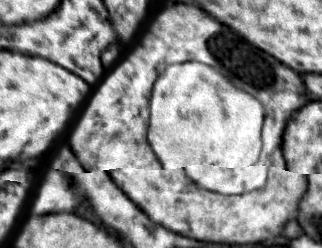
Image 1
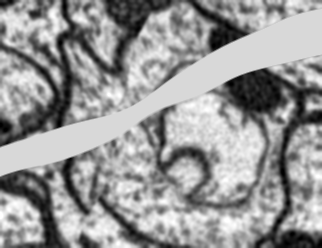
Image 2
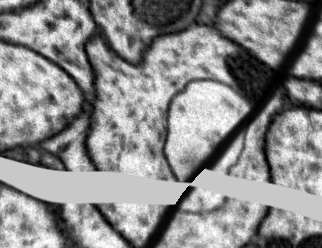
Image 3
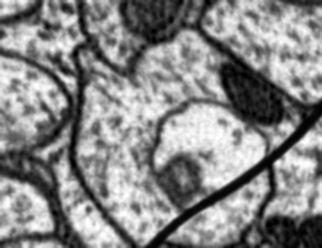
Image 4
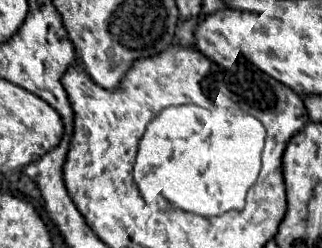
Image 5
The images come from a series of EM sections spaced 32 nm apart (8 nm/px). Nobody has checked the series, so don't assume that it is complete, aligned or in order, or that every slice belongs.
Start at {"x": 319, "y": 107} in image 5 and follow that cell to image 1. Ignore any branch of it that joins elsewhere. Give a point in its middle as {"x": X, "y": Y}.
{"x": 320, "y": 88}

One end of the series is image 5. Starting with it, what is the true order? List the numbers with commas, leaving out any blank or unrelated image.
5, 1, 3, 4, 2

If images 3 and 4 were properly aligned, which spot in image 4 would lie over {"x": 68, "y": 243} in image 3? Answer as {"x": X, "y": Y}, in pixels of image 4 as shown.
{"x": 64, "y": 224}

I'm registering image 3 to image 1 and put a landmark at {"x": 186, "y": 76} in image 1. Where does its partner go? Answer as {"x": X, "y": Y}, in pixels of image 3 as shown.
{"x": 207, "y": 93}

